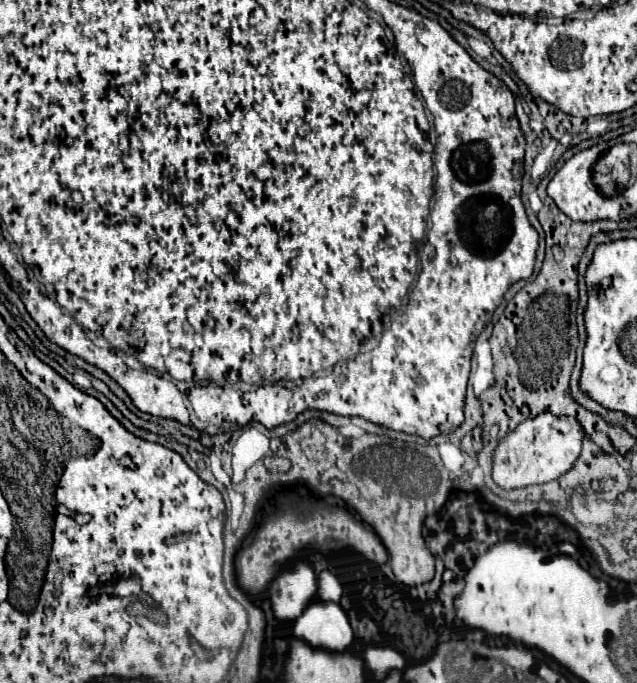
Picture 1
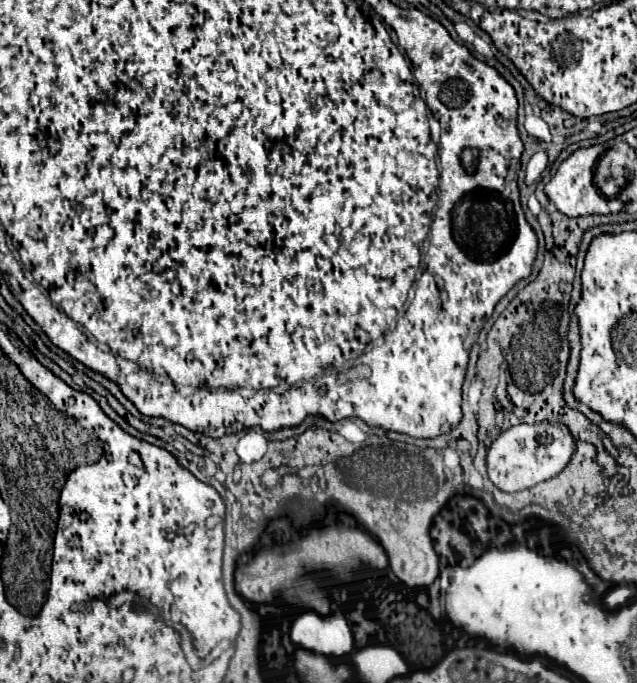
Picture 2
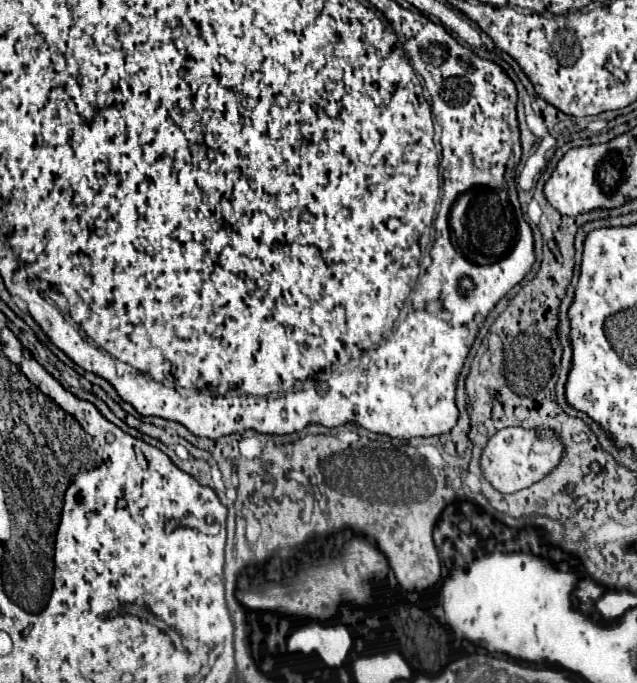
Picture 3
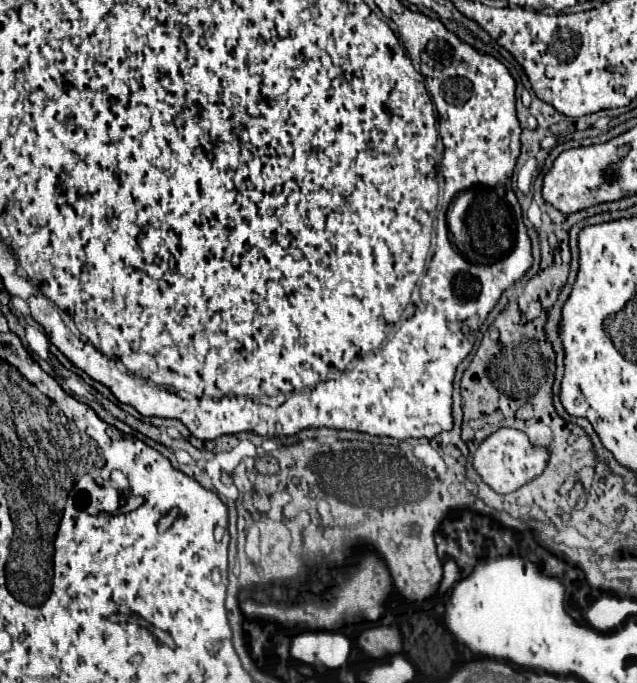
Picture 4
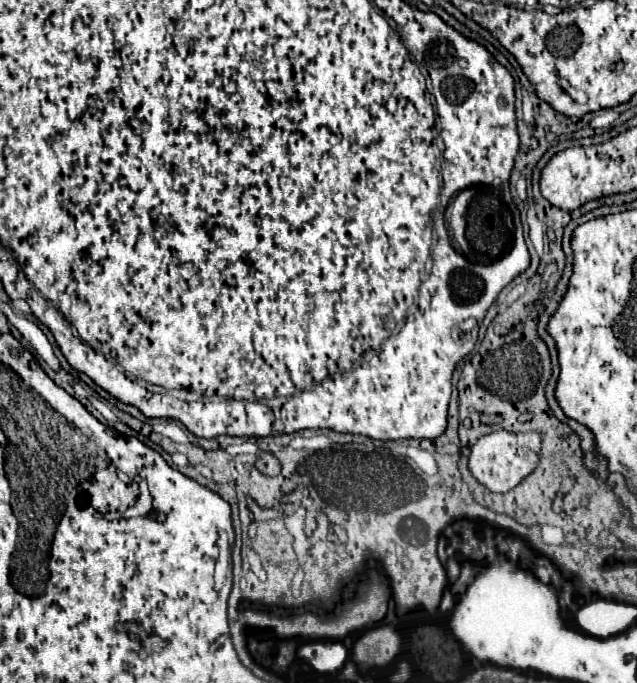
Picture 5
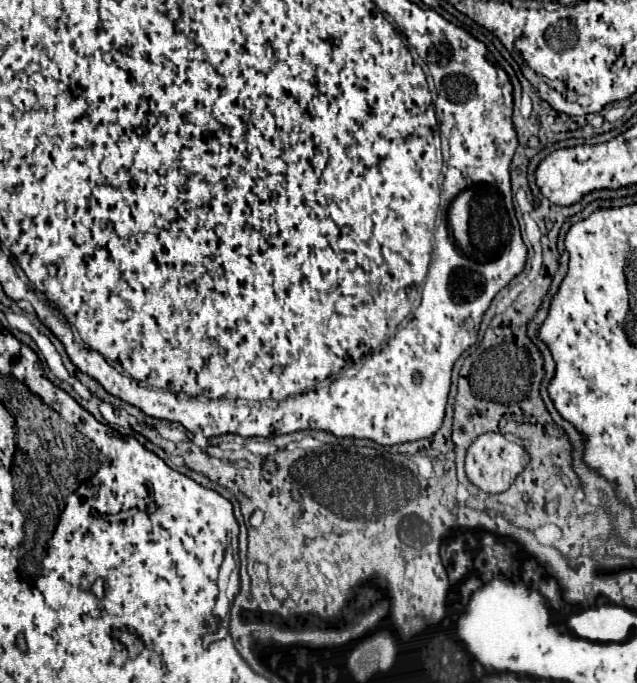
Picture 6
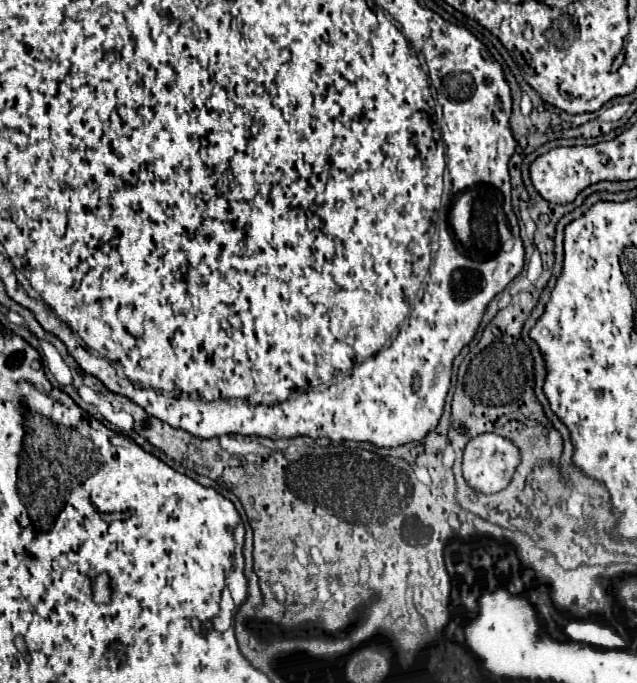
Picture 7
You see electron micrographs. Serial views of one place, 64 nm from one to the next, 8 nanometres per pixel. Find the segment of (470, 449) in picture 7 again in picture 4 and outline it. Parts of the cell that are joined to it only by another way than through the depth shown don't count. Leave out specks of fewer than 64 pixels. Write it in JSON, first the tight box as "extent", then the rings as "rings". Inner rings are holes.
{"extent":[474,428,550,494],"rings":[[[500,428],[492,436],[488,436],[476,450],[474,454],[474,468],[482,476],[482,480],[496,492],[508,494],[524,486],[526,482],[534,480],[544,472],[546,464],[550,460],[550,450],[548,448],[538,448],[534,446],[528,436],[516,428]]]}

